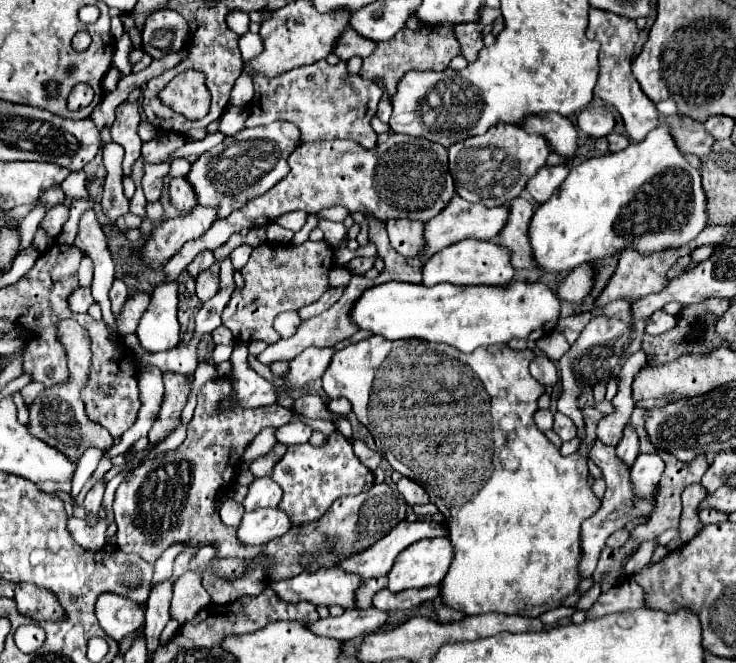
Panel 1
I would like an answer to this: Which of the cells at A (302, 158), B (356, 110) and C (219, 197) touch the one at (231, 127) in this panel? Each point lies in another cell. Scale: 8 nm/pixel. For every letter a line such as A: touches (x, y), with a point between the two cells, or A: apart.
A: apart
B: touches (247, 117)
C: touches (235, 134)

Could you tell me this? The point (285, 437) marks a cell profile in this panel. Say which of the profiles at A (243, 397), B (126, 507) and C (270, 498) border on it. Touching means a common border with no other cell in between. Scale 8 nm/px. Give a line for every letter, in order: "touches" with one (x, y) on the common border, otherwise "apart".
A: apart
B: touches (286, 423)
C: apart

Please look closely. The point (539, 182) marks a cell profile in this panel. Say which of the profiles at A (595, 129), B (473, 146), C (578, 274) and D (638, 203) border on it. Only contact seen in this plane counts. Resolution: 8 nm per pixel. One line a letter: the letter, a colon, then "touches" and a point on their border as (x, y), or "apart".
A: apart
B: touches (533, 176)
C: apart
D: touches (558, 187)

